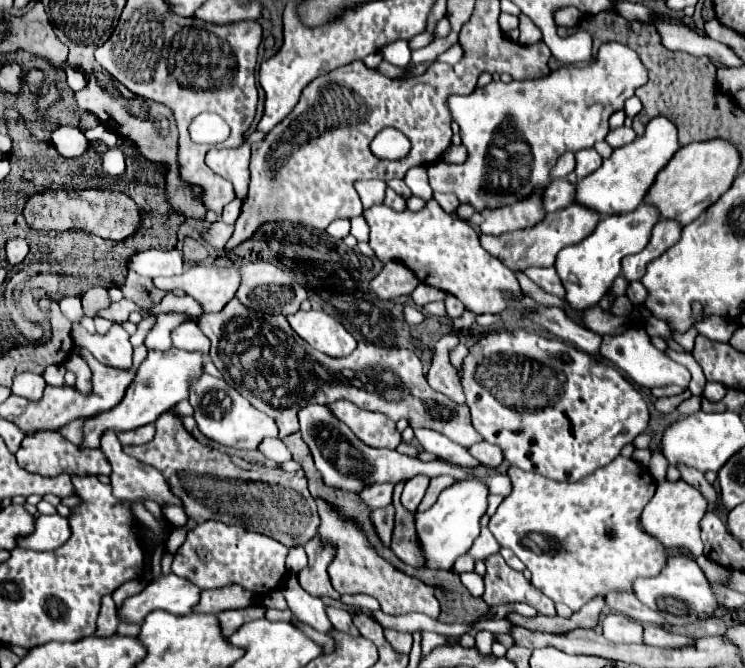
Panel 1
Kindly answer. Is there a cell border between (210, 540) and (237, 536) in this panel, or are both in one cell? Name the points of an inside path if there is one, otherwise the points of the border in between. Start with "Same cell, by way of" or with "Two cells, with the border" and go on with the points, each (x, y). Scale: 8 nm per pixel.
Same cell, by way of (224, 539)

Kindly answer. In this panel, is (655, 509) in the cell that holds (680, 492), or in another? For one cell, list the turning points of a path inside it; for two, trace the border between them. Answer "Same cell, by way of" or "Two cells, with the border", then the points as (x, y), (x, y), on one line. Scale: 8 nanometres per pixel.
Same cell, by way of (666, 500)

